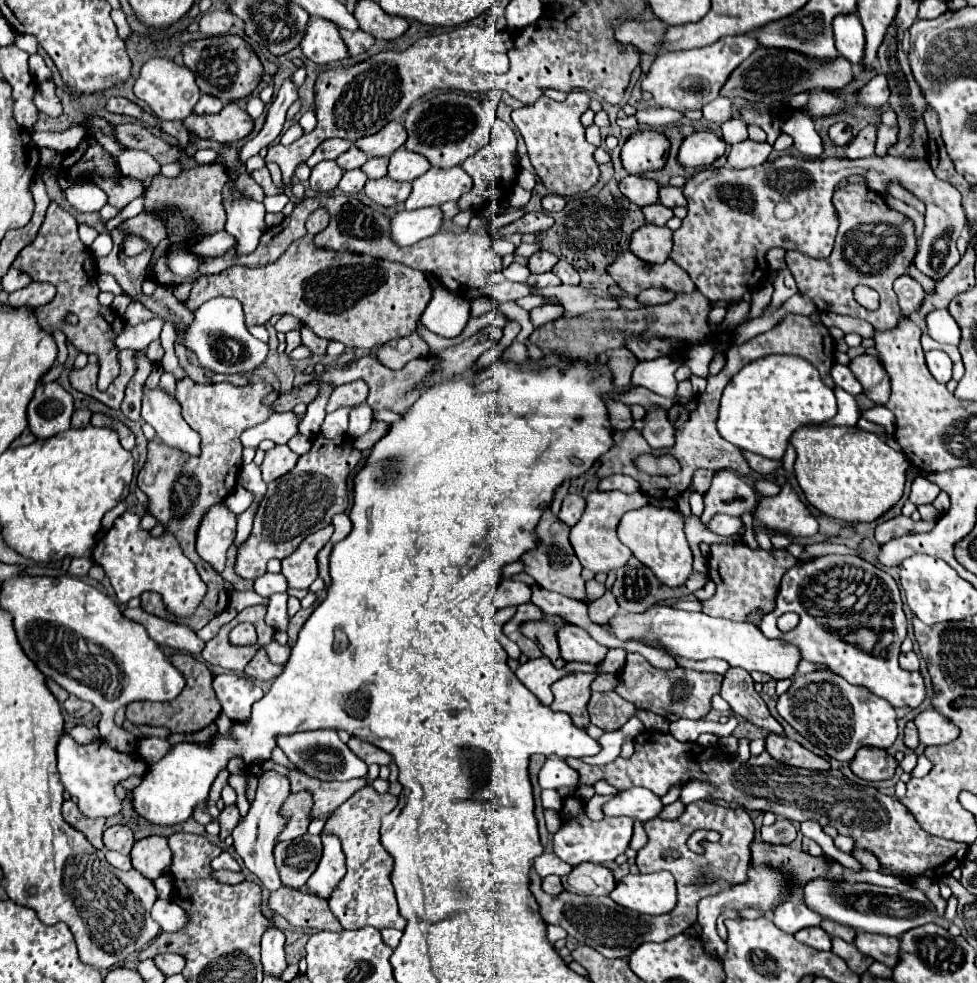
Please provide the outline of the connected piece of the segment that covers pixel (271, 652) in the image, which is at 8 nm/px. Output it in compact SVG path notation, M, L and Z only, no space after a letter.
M270 642L264 650L266 650L268 660L272 660L272 664L286 664L290 656L290 646L280 646L278 642Z

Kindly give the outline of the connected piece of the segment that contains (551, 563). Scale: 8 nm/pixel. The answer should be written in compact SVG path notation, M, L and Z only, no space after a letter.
M546 510L538 528L536 528L536 532L540 536L540 546L536 546L536 550L530 550L522 556L524 572L530 574L538 582L538 586L542 586L546 590L552 590L552 592L558 592L562 596L574 598L578 602L588 602L584 580L580 576L582 566L580 566L580 562L578 562L578 558L576 558L576 554L570 546L570 540L568 540L570 528L566 524L562 524L550 510Z

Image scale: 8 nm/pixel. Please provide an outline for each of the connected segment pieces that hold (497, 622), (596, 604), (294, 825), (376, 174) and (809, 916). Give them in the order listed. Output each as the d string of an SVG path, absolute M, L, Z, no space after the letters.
M511 606L511 607L506 607L504 610L498 610L496 614L494 614L494 620L492 620L492 624L494 626L498 626L498 628L502 628L514 614L516 614L517 607Z
M610 571L605 582L606 593L604 596L587 605L589 618L596 624L607 624L614 615L620 612L617 600L611 592L615 579L616 572Z
M298 792L290 794L286 798L286 804L282 804L282 814L288 818L286 828L278 834L278 840L294 840L298 836L304 836L308 830L308 812L312 808L312 794L310 792Z
M368 158L368 162L360 170L368 178L384 178L388 172L388 158Z
M790 900L774 910L774 924L788 934L796 934L798 930L810 926L820 926L820 922L822 916L814 914L814 910L806 908L806 904L798 900Z

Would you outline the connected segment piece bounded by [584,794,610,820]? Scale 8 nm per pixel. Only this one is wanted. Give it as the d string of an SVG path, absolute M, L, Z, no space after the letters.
M594 796L586 806L584 806L584 812L586 812L586 816L590 818L590 820L602 820L604 818L604 814L602 814L602 806L604 806L604 802L608 800L610 796Z

